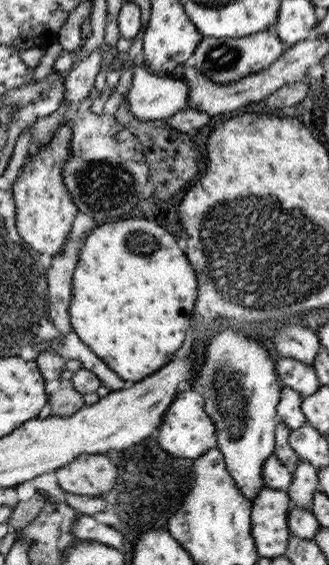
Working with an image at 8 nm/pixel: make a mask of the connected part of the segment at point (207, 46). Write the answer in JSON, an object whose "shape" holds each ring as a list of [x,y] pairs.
{"shape":[[[261,31],[245,37],[202,37],[190,59],[191,66],[213,83],[233,83],[241,77],[257,73],[273,63],[283,53],[282,41],[271,31]]]}

